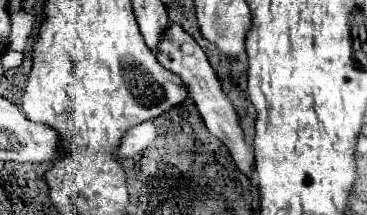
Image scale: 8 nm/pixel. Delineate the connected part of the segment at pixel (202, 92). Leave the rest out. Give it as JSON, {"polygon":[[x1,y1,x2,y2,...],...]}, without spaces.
{"polygon":[[170,24,170,28,168,28,166,34,164,34,164,40,162,40,162,52,158,54,158,62,160,62,166,70,170,70,170,72,174,72,174,74,178,74,178,76,182,78,182,82,186,84,192,100,196,102,196,108,198,108,198,112,202,114,202,120,204,120,206,128,210,130,210,134,214,134,216,138,220,138,220,140,228,146,228,150,230,150,234,162,238,164,238,168,240,168,246,176,252,176,252,174,248,174,248,172,252,172,252,168,254,168,254,154,252,154,252,150,246,146,244,136,242,136,242,128,240,128,240,124,238,124,238,116,236,116,230,100,228,100,226,94,222,92,222,86,220,86,220,82,218,82,218,76,216,76,216,72,212,70,212,66,210,66,204,50,198,46,198,42,196,42,188,32,184,32,182,26]]}

